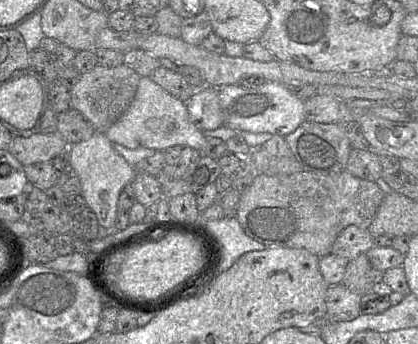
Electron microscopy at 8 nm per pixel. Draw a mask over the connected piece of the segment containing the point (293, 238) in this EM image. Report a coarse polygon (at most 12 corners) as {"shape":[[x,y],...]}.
{"shape":[[343,171],[257,174],[236,218],[323,257],[388,190]]}

